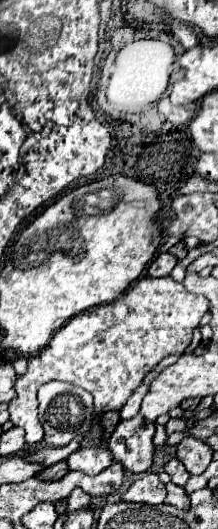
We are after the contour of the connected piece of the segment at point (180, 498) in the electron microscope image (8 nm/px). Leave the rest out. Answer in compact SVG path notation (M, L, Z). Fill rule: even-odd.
M166 484L166 490L168 490L168 496L166 496L166 504L172 504L176 508L182 508L182 510L188 510L190 508L190 500L188 500L188 494L182 486L176 486L176 484Z

